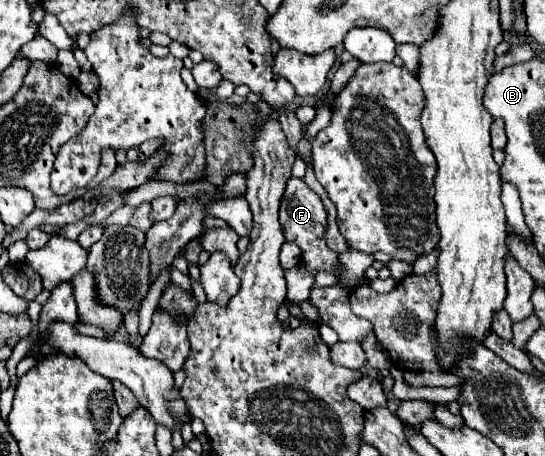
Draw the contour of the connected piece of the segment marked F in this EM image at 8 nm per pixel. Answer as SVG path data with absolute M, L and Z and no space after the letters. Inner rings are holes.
M291 177L287 181L287 189L283 193L283 199L281 199L281 209L279 209L279 223L283 227L283 235L285 235L285 241L291 241L295 243L299 249L301 249L301 261L305 265L305 269L315 275L319 271L327 271L331 273L335 279L337 279L337 285L341 287L347 287L347 289L355 289L355 287L361 287L367 283L367 279L359 279L353 287L349 285L343 285L341 279L339 279L339 273L343 271L341 263L339 263L339 253L335 253L333 249L327 247L325 243L325 231L327 231L327 209L323 205L323 201L319 199L319 195L309 189L309 185L299 179L299 177Z

